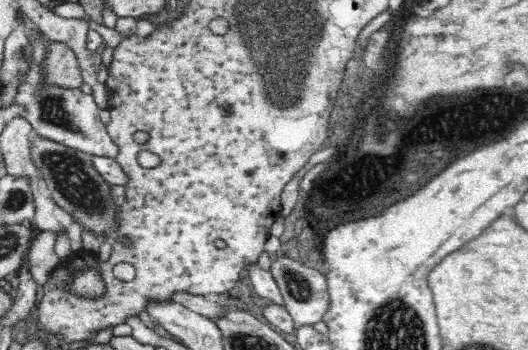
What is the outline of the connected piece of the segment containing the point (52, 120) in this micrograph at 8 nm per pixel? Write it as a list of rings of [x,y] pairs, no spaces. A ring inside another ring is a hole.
[[[47,39],[34,40],[34,68],[30,72],[29,84],[22,87],[22,91],[18,96],[17,103],[26,106],[28,110],[27,122],[33,130],[42,138],[49,142],[62,145],[68,149],[96,156],[104,156],[105,158],[114,158],[116,149],[111,142],[110,135],[107,133],[107,126],[102,124],[99,115],[101,109],[97,106],[97,102],[92,95],[84,94],[79,90],[62,90],[62,89],[42,89],[40,85],[39,66],[41,64],[41,56],[43,55],[43,46],[50,43]]]

